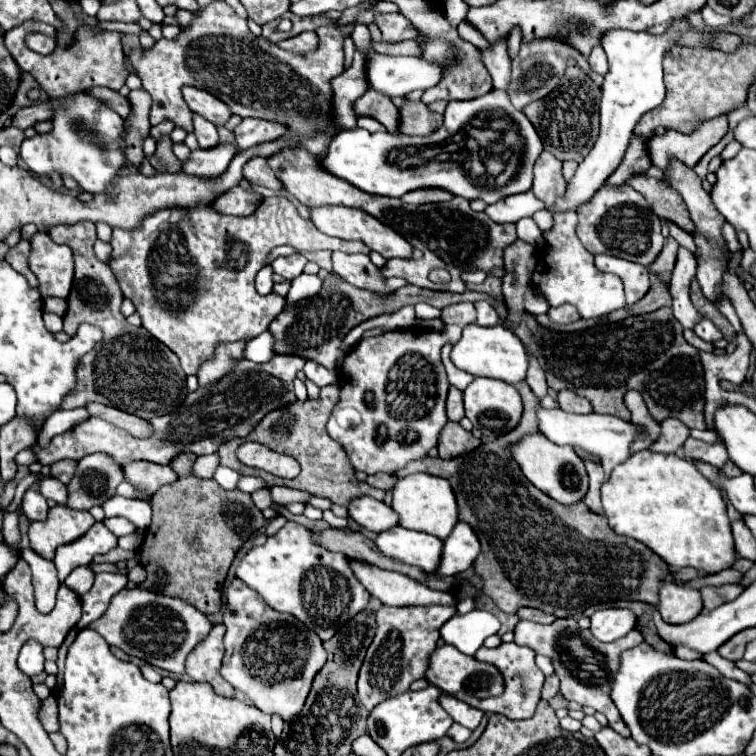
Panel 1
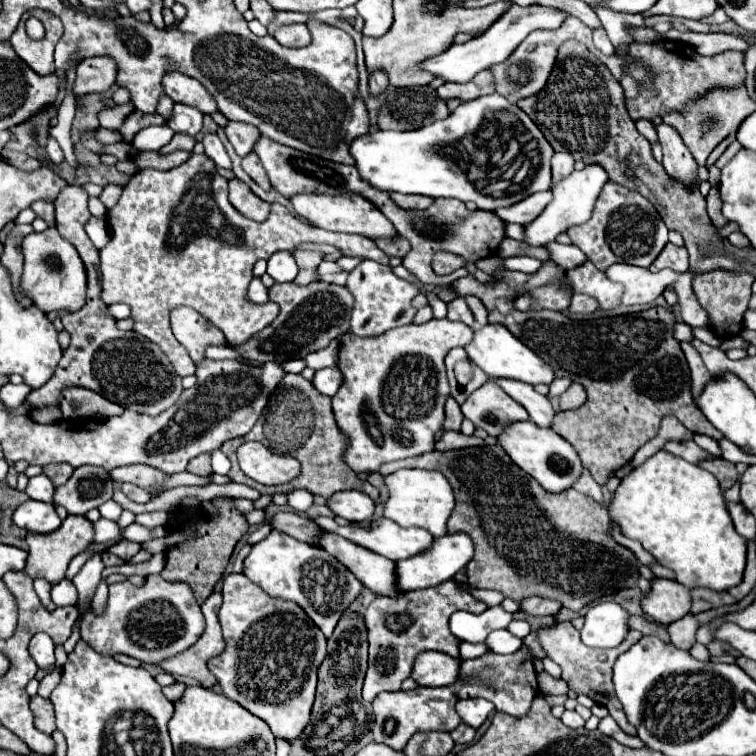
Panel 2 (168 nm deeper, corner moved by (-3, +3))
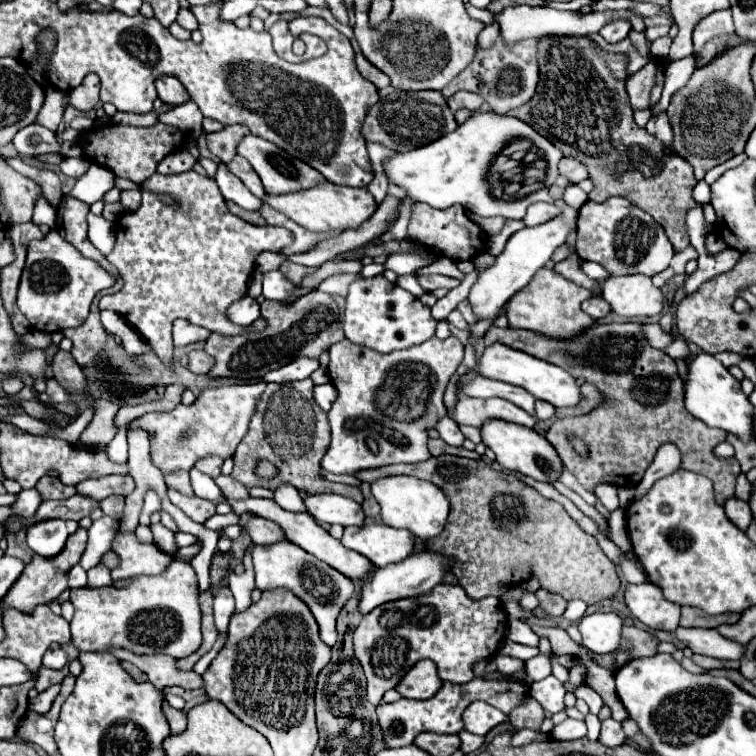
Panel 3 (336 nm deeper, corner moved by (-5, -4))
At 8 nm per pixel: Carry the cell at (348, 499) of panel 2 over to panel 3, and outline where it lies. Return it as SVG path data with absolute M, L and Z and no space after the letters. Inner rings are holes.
M318 493L318 495L306 495L304 497L306 511L320 523L338 523L338 525L356 525L360 527L364 523L364 511L362 507L348 499L334 493Z

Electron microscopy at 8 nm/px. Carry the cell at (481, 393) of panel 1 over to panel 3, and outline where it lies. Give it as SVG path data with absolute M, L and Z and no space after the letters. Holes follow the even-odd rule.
M458 397L454 405L454 421L458 425L472 425L482 427L486 419L504 419L510 423L518 423L524 427L534 427L536 419L528 415L524 409L508 403L506 399L472 399L472 397Z

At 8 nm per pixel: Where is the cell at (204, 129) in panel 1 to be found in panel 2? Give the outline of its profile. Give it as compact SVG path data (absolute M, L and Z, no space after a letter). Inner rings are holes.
M208 132L208 134L204 136L202 144L204 144L204 152L206 152L220 168L226 168L226 170L232 168L232 166L230 166L230 158L228 158L228 154L226 154L226 150L224 150L224 144L220 142L220 138L218 138L216 132Z

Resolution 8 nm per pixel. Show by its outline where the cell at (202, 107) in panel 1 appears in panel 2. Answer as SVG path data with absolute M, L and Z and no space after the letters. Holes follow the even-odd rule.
M170 72L164 76L162 80L164 84L164 92L180 104L192 106L196 110L200 110L202 114L214 114L218 112L216 100L212 98L212 94L194 78L184 76L180 72Z

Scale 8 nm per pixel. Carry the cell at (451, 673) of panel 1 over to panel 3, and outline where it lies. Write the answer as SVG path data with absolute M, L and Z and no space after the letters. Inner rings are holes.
M424 659L404 675L402 683L396 685L396 691L408 699L430 699L440 687L442 681L436 673L436 665Z

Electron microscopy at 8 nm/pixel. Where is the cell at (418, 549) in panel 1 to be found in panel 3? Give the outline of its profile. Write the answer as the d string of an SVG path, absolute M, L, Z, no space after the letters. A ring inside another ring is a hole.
M384 523L346 527L340 541L346 549L352 549L370 559L374 567L398 563L412 555L416 549L416 537L410 531L392 529Z

